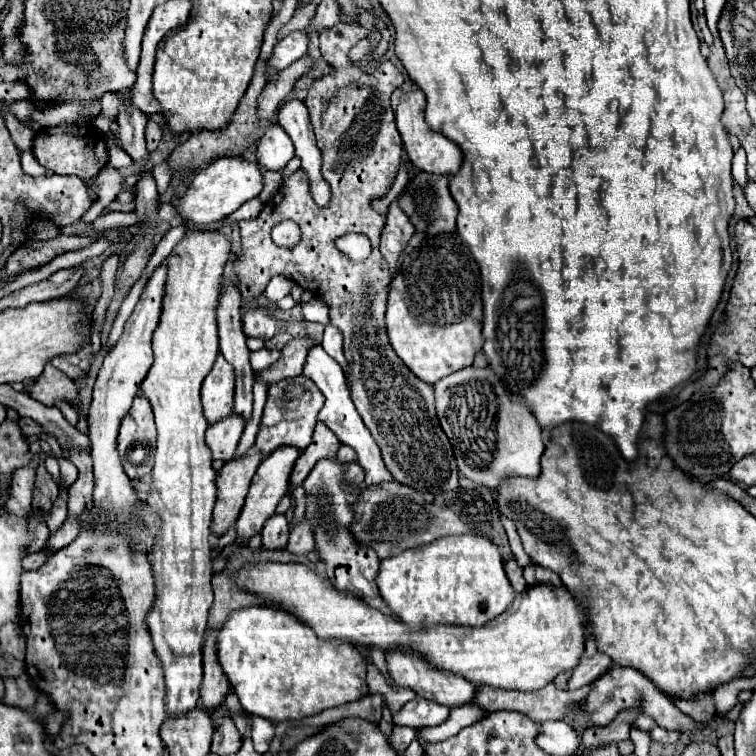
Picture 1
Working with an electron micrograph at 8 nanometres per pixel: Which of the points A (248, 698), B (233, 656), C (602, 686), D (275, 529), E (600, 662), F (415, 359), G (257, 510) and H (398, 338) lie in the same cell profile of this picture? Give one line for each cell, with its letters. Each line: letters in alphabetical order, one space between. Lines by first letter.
A B
C
D
E
F H
G

